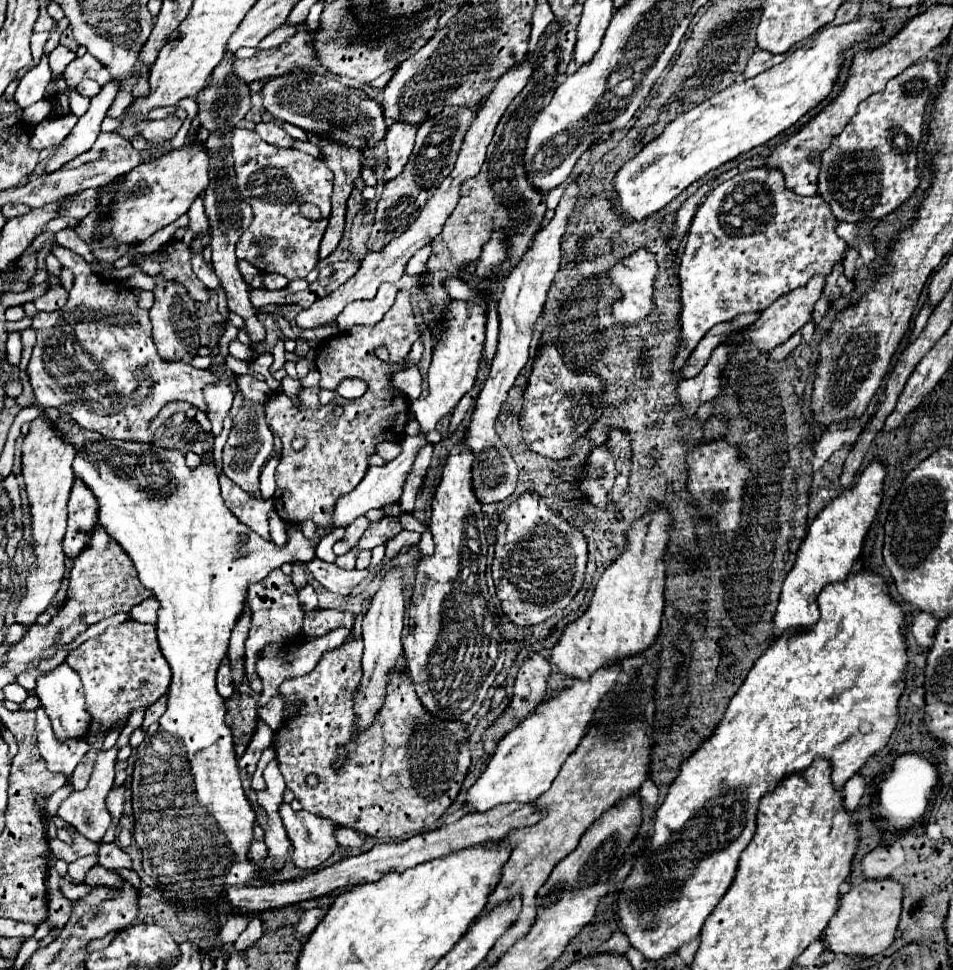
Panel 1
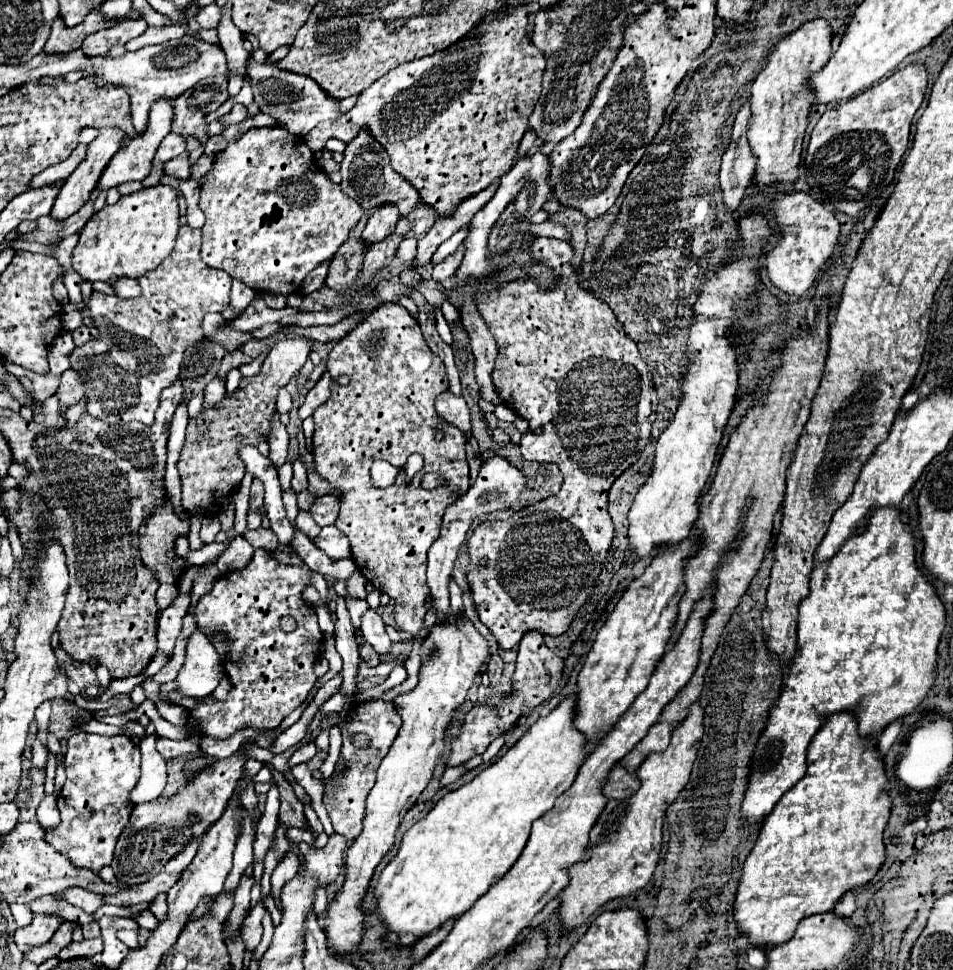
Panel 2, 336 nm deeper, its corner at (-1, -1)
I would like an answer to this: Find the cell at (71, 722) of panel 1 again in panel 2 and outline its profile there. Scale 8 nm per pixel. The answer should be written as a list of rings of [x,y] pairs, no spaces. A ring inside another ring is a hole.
[[[78,732],[70,736],[64,756],[66,784],[58,798],[60,824],[46,830],[44,840],[54,846],[56,852],[68,856],[72,866],[88,868],[98,874],[104,866],[110,866],[112,852],[118,836],[134,810],[130,800],[132,786],[140,776],[140,750],[128,736],[98,736]]]

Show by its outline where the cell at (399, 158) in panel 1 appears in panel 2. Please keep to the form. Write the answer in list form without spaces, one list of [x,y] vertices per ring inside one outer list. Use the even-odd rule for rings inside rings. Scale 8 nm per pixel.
[[[380,206],[370,218],[368,218],[368,224],[362,232],[362,242],[364,246],[372,246],[376,242],[382,242],[384,238],[388,238],[388,234],[392,234],[392,230],[396,228],[396,222],[398,222],[400,214],[396,210],[396,206]]]

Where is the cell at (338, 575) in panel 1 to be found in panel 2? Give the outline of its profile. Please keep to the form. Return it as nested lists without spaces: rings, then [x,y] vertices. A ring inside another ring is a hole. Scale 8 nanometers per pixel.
[[[368,610],[368,612],[362,616],[362,636],[372,644],[372,648],[374,648],[380,656],[388,654],[390,648],[392,648],[392,640],[390,640],[388,634],[386,634],[386,628],[384,628],[382,618],[380,618],[376,612],[372,612],[372,610]]]

